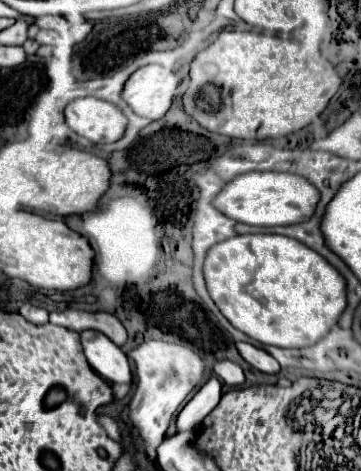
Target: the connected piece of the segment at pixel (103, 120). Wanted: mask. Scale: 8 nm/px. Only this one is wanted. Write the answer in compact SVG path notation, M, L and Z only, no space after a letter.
M78 98L70 102L64 116L66 124L76 134L92 140L94 144L110 144L120 140L128 124L126 116L116 104L98 98Z

